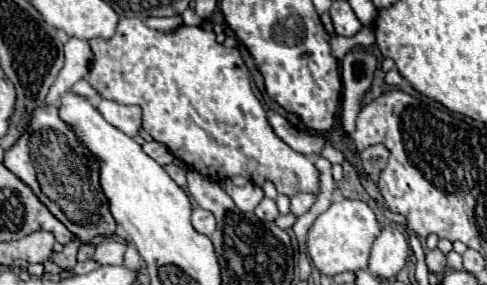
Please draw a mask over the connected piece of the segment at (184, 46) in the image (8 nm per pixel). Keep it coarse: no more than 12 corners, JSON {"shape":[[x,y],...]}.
{"shape":[[120,18],[90,86],[216,182],[320,192],[214,32]]}

